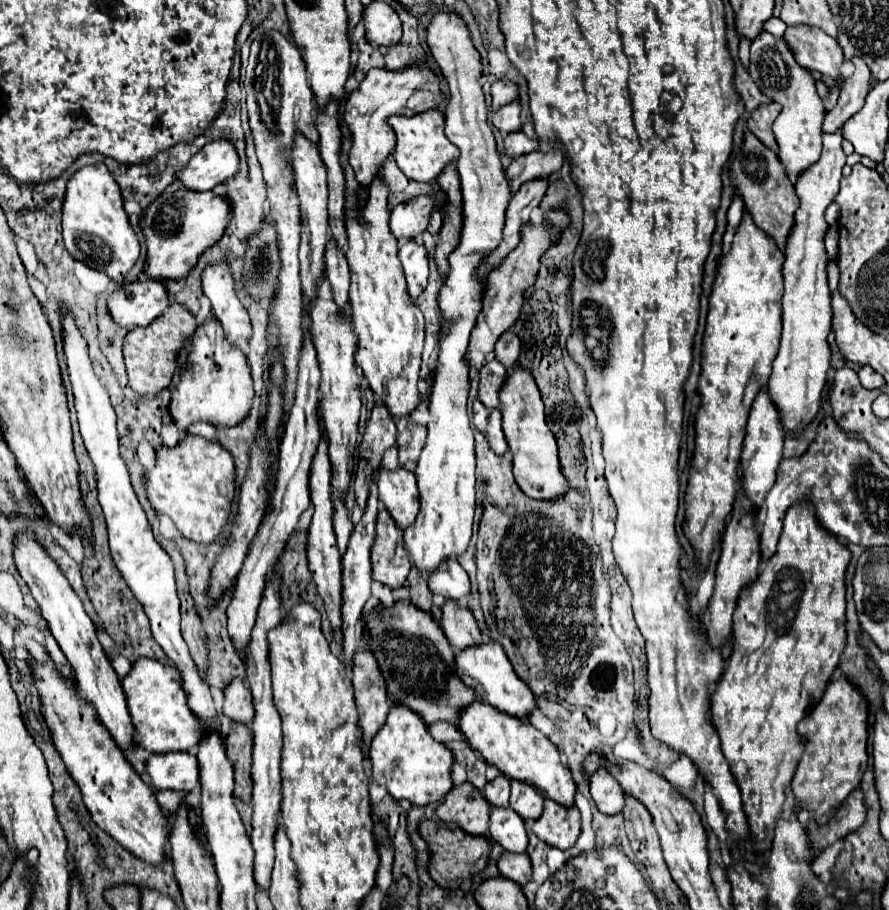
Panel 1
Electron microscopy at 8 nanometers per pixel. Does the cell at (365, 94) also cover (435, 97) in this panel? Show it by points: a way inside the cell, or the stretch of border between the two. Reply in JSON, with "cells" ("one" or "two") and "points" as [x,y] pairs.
{"cells":"one","points":[[393,87],[407,77],[435,90]]}

